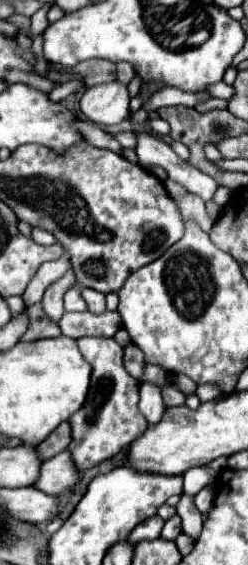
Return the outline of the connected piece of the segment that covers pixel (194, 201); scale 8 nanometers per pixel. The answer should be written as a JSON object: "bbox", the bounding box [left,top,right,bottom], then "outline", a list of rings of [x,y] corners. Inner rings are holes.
{"bbox":[176,194,214,232],"outline":[[[188,194],[188,196],[184,196],[182,200],[178,200],[176,206],[180,208],[180,214],[182,214],[184,220],[196,218],[196,222],[200,222],[200,228],[202,228],[204,232],[210,232],[210,228],[212,228],[212,224],[214,224],[214,218],[206,212],[204,202],[202,202],[198,196]]]}

